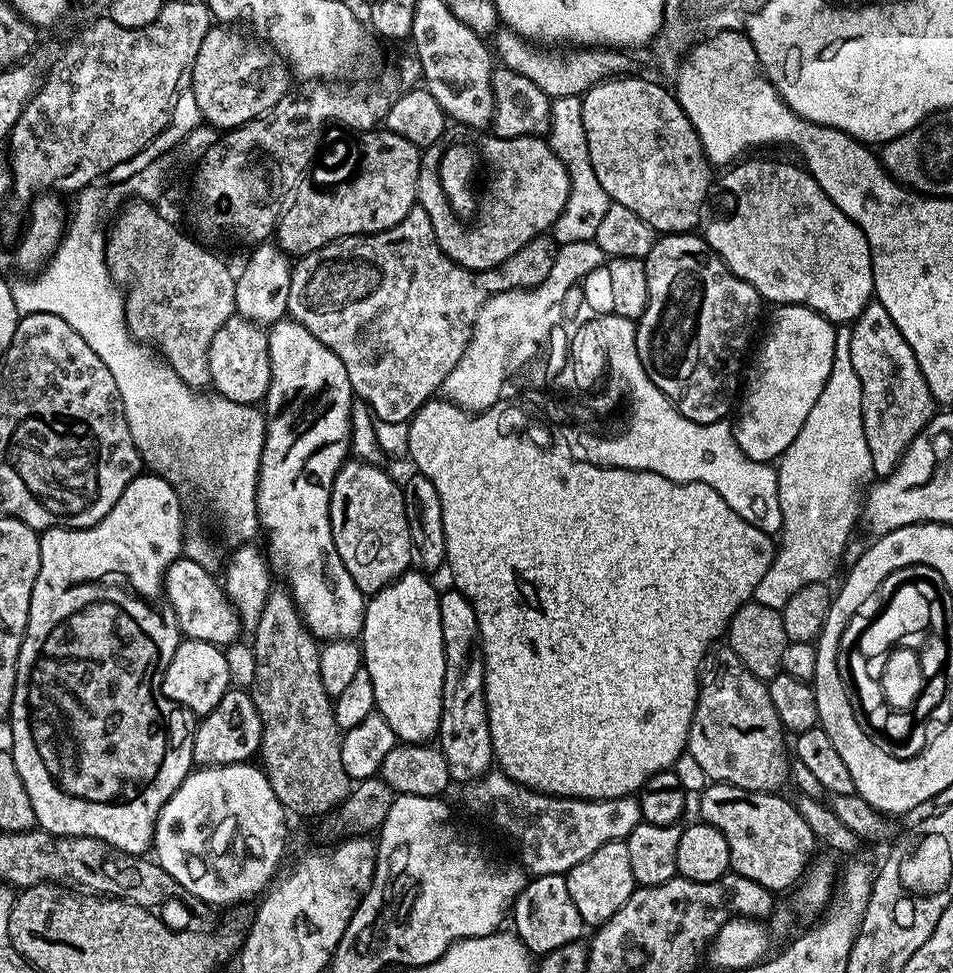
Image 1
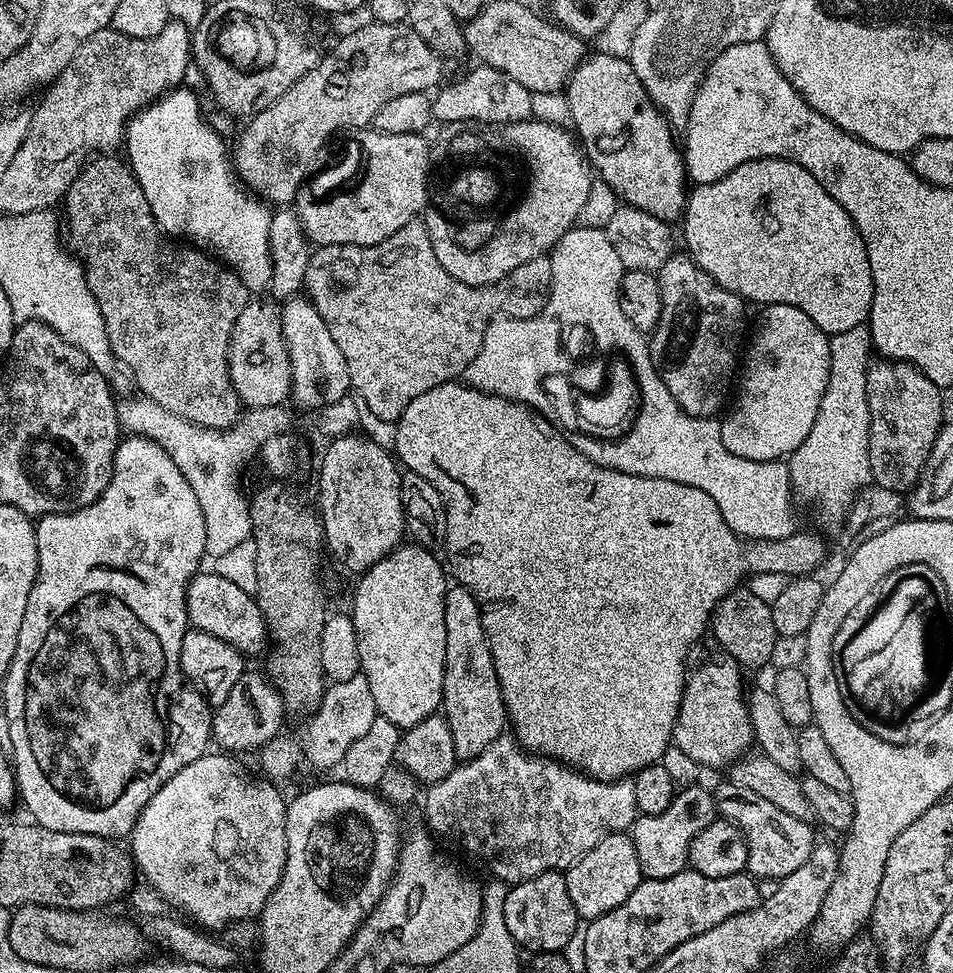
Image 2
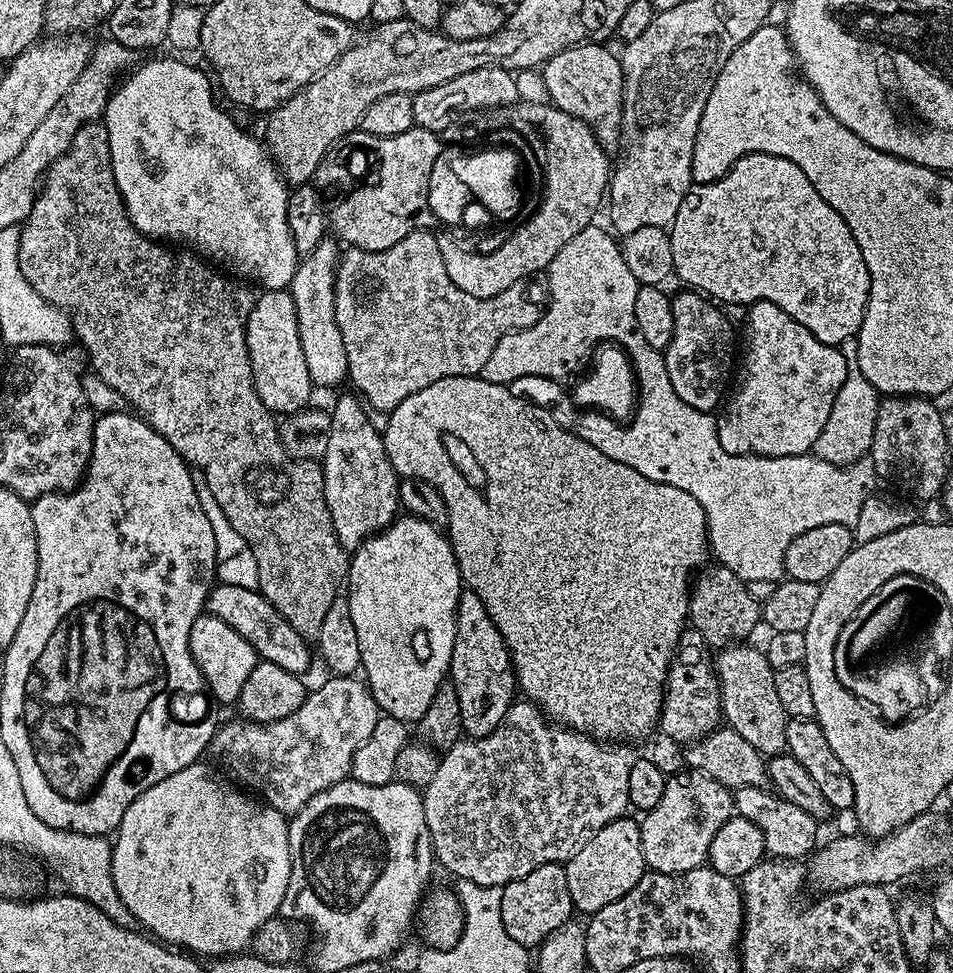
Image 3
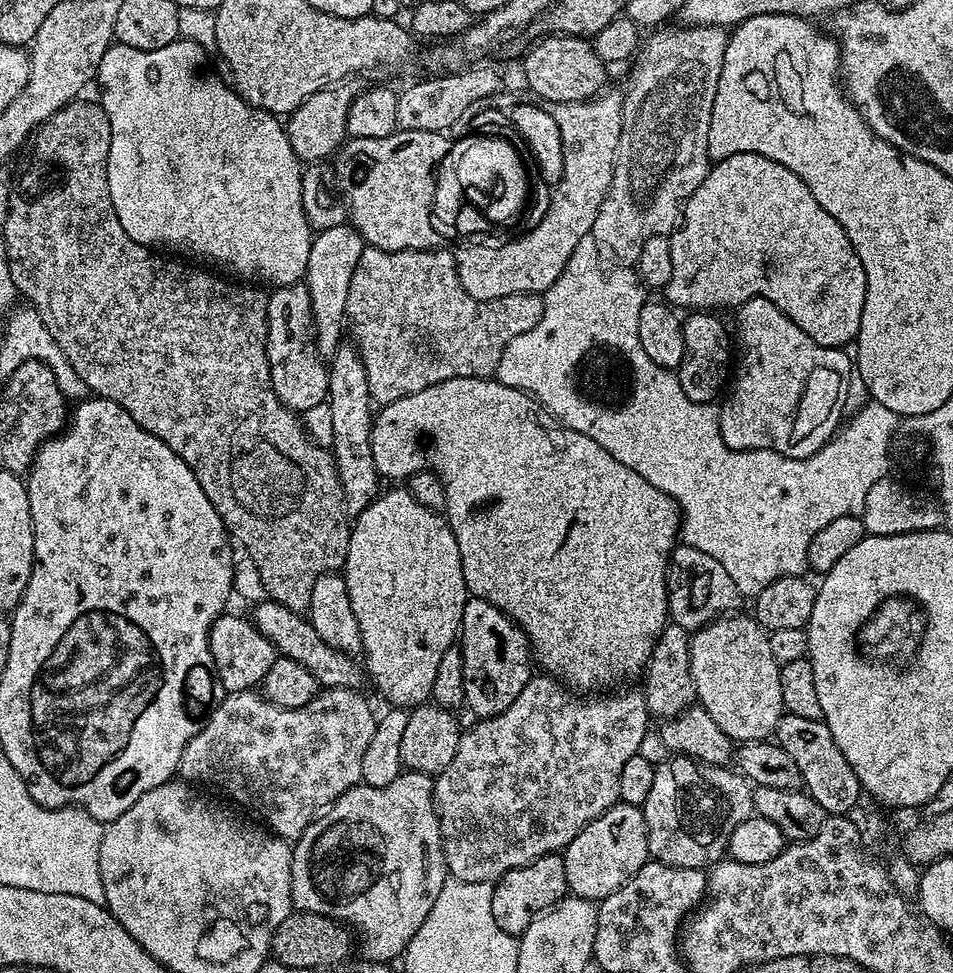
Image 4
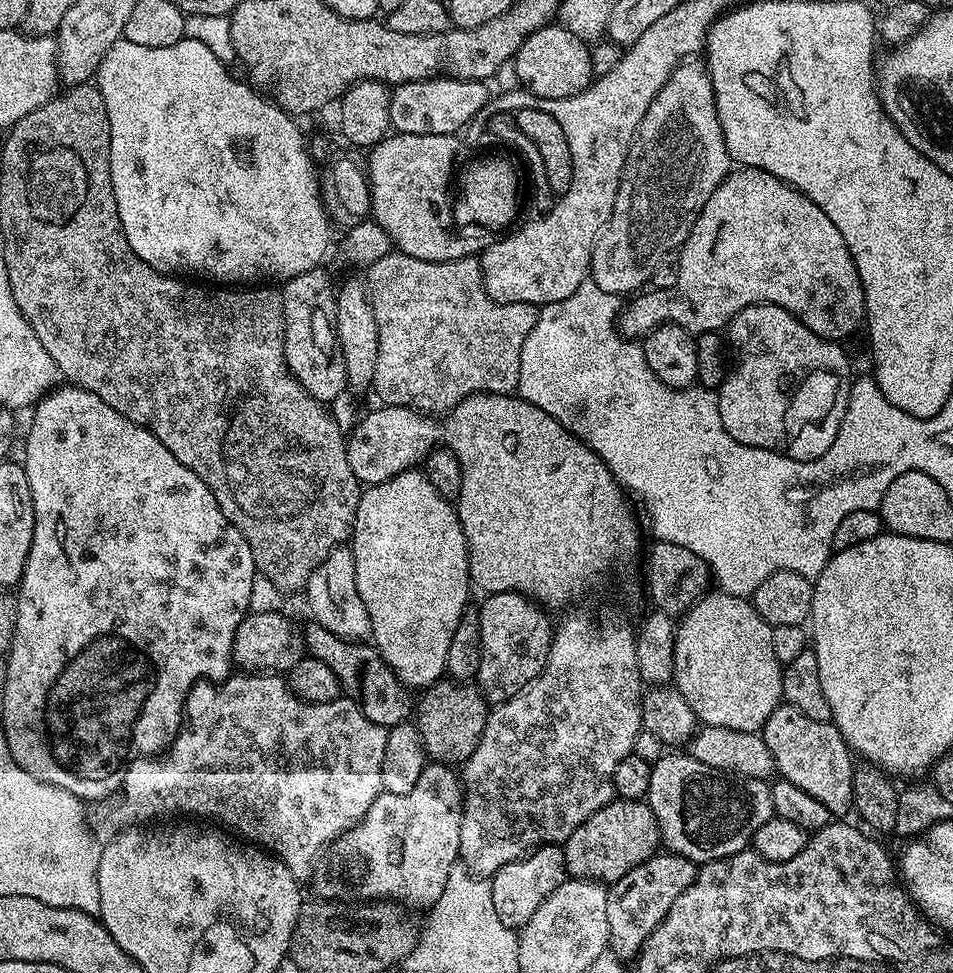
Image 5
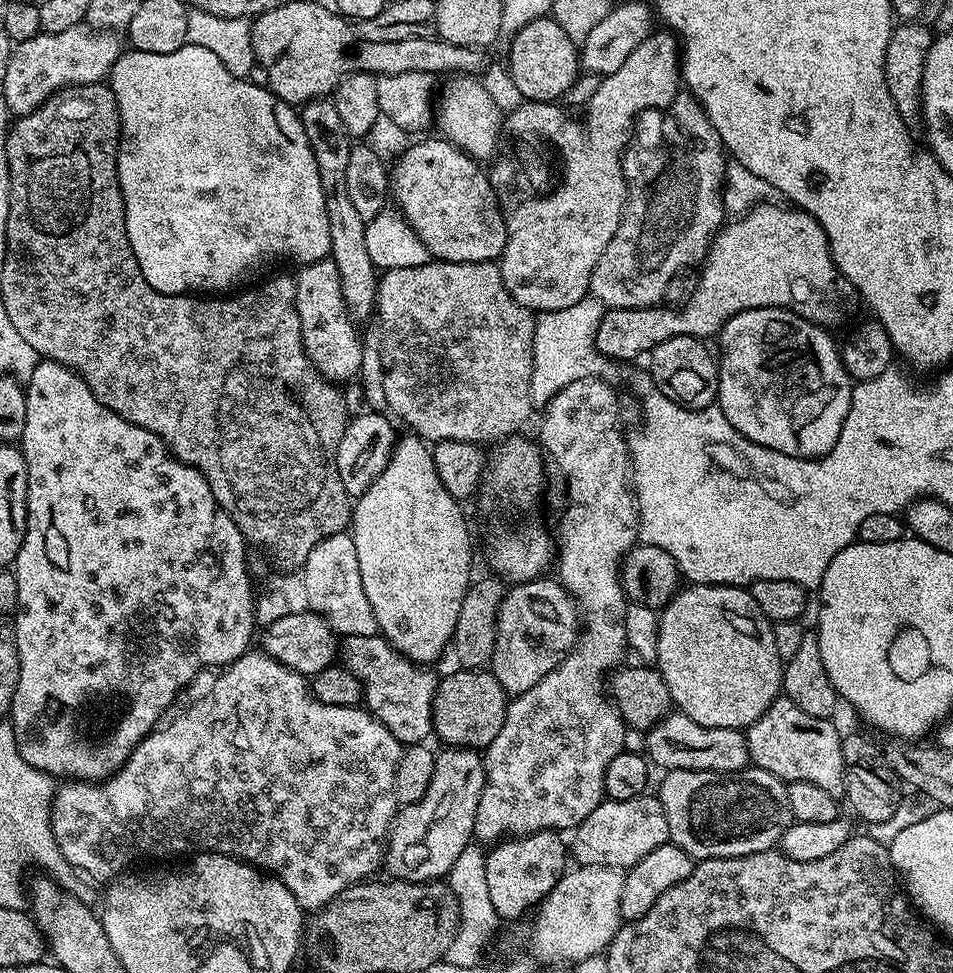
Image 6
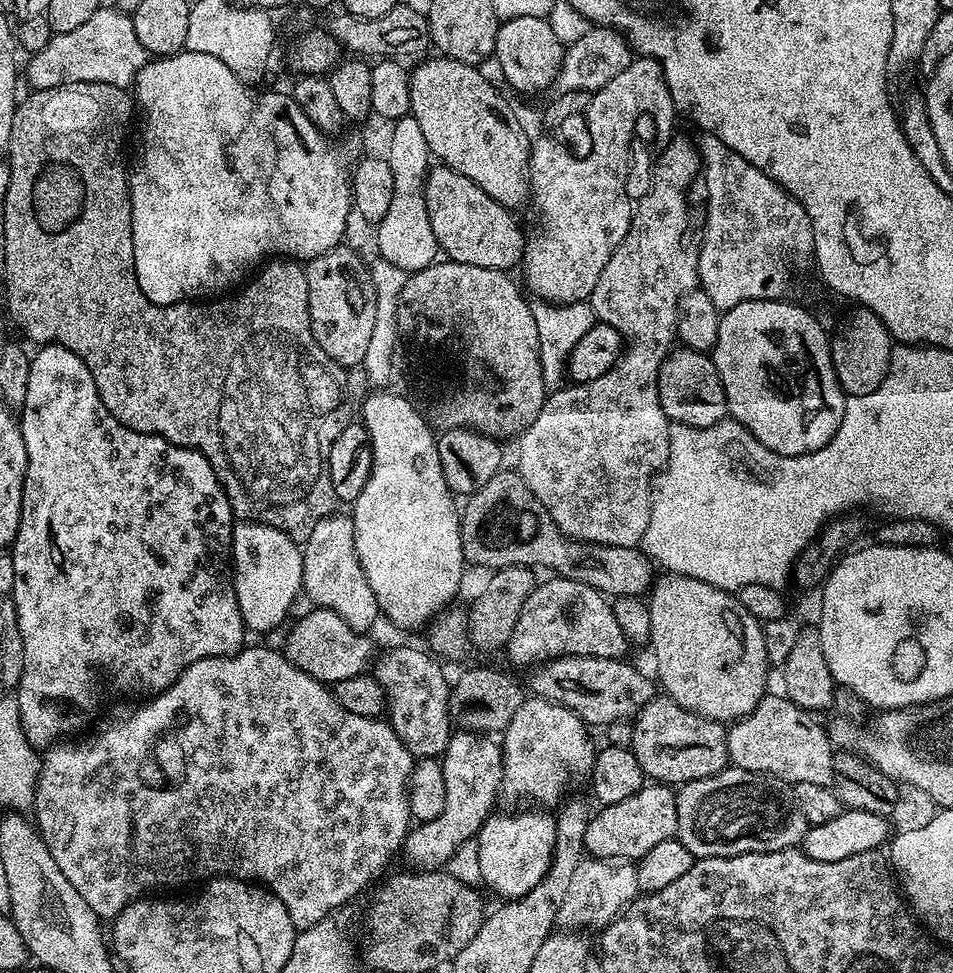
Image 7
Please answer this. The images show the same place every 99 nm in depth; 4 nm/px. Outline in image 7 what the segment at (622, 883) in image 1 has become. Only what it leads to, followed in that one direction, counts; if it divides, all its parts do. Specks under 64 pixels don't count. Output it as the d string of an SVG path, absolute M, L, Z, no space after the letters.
M649 783L638 794L623 802L603 805L600 813L593 815L586 826L584 851L598 860L630 860L639 862L658 842L666 842L676 836L678 806L676 792L667 784Z

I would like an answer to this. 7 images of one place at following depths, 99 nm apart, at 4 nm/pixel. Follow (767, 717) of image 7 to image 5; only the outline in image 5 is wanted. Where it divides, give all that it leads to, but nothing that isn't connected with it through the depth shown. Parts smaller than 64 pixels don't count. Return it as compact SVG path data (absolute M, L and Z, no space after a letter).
M781 702L774 710L774 714L770 714L770 718L766 718L762 735L776 763L776 772L783 779L794 782L794 786L802 786L802 790L806 790L806 794L818 798L818 802L822 802L822 806L826 806L826 810L830 810L833 817L844 818L847 817L844 816L847 812L853 811L854 774L852 769L854 767L854 753L842 738L842 734L835 724L814 722L814 718L806 718L806 714L802 714L802 710L798 710L786 702Z

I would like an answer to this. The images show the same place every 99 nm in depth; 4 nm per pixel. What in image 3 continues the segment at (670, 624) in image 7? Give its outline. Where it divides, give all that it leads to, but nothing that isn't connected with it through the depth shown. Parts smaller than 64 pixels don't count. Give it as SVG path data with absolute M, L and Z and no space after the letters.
M737 642L715 653L714 667L720 684L720 710L727 727L742 734L742 738L746 738L746 742L750 742L750 746L754 746L754 750L758 750L761 756L771 758L781 755L786 749L786 726L790 717L786 710L782 710L782 701L778 699L774 686L776 669L770 666L763 651L759 647L751 648L748 642Z

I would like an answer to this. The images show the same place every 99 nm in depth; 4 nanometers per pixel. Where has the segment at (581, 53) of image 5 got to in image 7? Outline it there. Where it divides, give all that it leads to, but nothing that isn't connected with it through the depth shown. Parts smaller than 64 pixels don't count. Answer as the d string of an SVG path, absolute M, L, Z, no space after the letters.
M535 16L503 21L496 35L494 55L502 66L507 87L512 87L516 92L544 92L555 85L565 51L566 45L558 40L547 19Z

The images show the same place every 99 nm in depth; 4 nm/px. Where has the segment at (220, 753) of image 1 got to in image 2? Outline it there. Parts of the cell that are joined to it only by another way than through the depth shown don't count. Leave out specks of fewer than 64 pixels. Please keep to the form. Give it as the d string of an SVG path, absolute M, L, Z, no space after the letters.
M246 670L238 682L234 682L230 694L226 694L226 702L215 705L212 712L212 740L215 747L216 744L220 747L217 749L228 754L255 753L275 736L281 735L284 716L284 700L267 675L263 671Z

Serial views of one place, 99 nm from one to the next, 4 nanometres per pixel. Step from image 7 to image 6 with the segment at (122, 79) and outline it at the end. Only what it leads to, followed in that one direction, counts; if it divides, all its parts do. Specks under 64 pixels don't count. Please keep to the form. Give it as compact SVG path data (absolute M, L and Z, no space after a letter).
M88 26L62 30L41 31L40 35L13 47L6 78L2 82L2 94L13 117L30 114L45 104L58 92L78 84L101 83L111 73L114 62L119 58L122 45L115 31L93 30Z

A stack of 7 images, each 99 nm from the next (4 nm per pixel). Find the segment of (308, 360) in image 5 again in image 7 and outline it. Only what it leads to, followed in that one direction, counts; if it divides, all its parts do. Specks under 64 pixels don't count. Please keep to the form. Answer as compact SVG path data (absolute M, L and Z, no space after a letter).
M342 242L307 261L304 273L306 290L310 290L310 328L318 338L318 346L346 370L359 369L374 335L374 313L378 310L371 267Z

